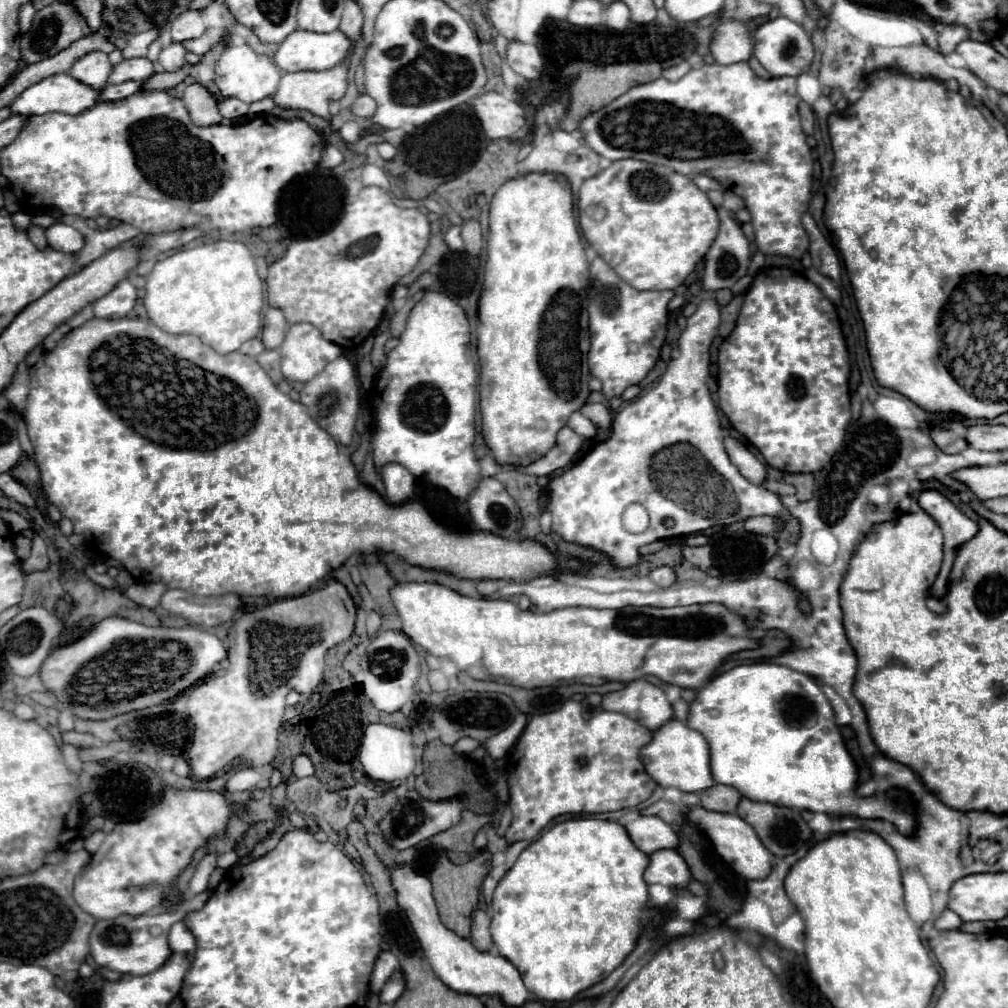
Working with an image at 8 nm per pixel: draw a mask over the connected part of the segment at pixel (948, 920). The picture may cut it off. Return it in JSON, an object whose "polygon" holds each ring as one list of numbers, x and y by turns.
{"polygon":[[945,910,937,920,935,920,935,928,937,930,959,930,959,926,963,924,963,920,959,916,955,916,955,912]]}

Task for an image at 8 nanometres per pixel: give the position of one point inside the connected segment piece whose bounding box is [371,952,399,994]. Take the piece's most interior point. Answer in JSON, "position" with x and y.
{"position":[386,963]}

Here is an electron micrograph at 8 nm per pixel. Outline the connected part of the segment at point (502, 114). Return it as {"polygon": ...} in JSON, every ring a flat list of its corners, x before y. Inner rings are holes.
{"polygon":[[487,92,473,100,477,118,481,120,487,138,515,138,517,130,525,124,525,108,519,102,507,100,497,92]]}

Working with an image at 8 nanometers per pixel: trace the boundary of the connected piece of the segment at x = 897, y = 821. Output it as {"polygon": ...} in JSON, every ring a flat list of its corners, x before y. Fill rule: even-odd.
{"polygon":[[753,662,753,664,741,664,735,666,719,676,715,676,713,680,709,680,695,696,695,700,689,706,689,718,687,718,687,726,695,728,697,732,703,734,703,738,709,742,711,748,711,774,715,778,715,782,719,784,727,784,733,786,741,792,741,796,749,798,749,800,757,800,757,802,771,802,771,804,779,804,779,806,789,806,789,808,799,808,799,810,811,810,811,812,823,812,823,814,837,814,837,816,859,816,859,818,881,818,881,820,889,820,891,824,897,826,899,832,903,834,911,834,915,828,915,802,909,796,909,792,901,792,901,790,891,790,887,792,887,796,871,796,871,798,859,798,855,796,855,784,857,784,857,768,853,764,853,758,849,756,843,738,839,734,839,728,835,724,835,716,833,716,833,708,827,700,827,696,821,692,821,688,817,686,817,682,801,672,795,672,787,666,779,666,779,664,771,664,771,662]]}

